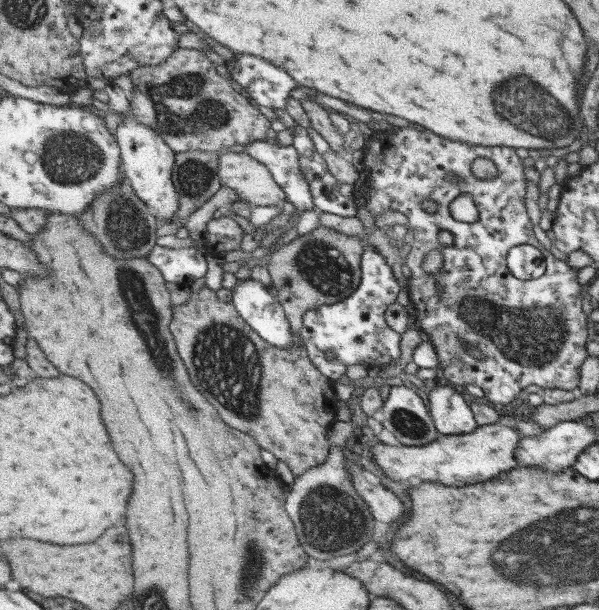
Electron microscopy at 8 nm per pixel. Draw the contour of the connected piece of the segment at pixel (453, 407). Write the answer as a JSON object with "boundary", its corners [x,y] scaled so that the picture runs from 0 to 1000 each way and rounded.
{"boundary":[[[716,633],[716,669],[735,713],[783,711],[798,703],[791,675],[773,649],[750,633]]]}

